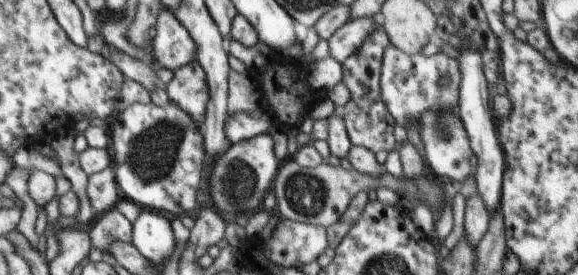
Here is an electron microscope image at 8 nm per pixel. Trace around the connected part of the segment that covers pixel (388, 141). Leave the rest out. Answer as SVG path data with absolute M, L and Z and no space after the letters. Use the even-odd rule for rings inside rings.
M380 19L377 23L379 24L377 30L364 41L354 55L350 55L342 63L342 82L349 89L352 98L340 109L351 144L367 148L373 153L381 150L390 151L397 146L394 140L394 125L397 122L382 100L379 85L382 57L385 48L390 46L391 40L386 31L382 29Z

